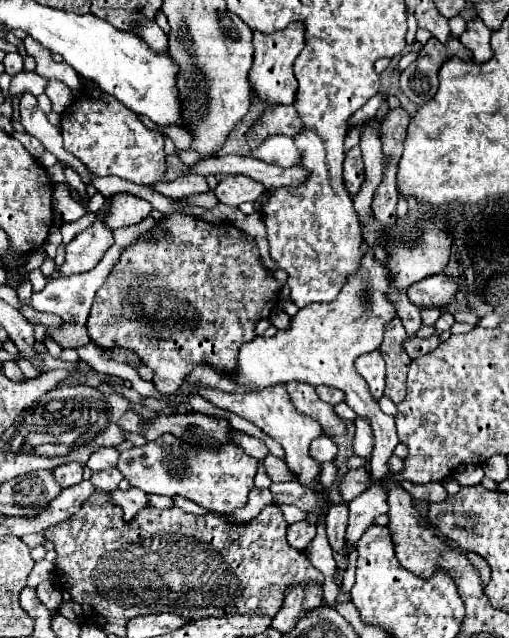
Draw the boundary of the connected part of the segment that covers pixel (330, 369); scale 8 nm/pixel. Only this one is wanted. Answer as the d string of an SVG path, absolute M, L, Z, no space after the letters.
M435 215L431 219L417 219L415 229L421 231L421 239L403 241L399 229L389 227L383 231L383 247L387 251L387 261L377 261L373 249L369 247L363 255L361 267L347 277L341 293L331 303L311 303L291 319L289 331L279 331L275 337L255 337L251 343L241 345L239 365L233 375L215 373L209 365L197 365L189 381L209 385L227 393L263 389L277 383L303 381L309 385L329 385L345 391L347 405L361 417L369 419L373 431L373 453L371 453L371 475L373 483L391 477L387 461L399 443L393 417L385 415L379 409L379 403L373 399L367 383L355 371L355 359L363 353L379 349L383 341L383 329L391 319L395 319L397 309L389 297L391 289L405 293L413 283L437 275L445 269L451 257L453 237L449 233L447 215Z

